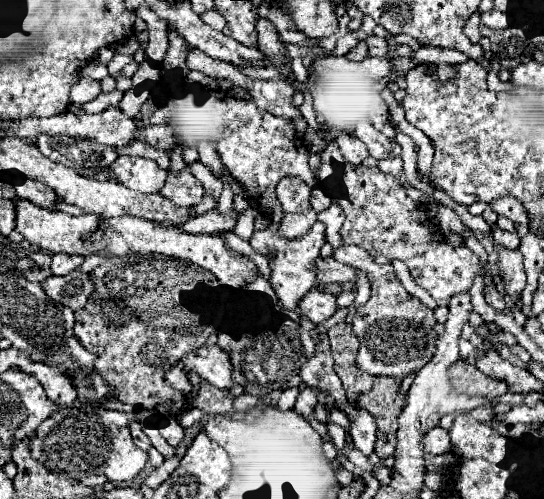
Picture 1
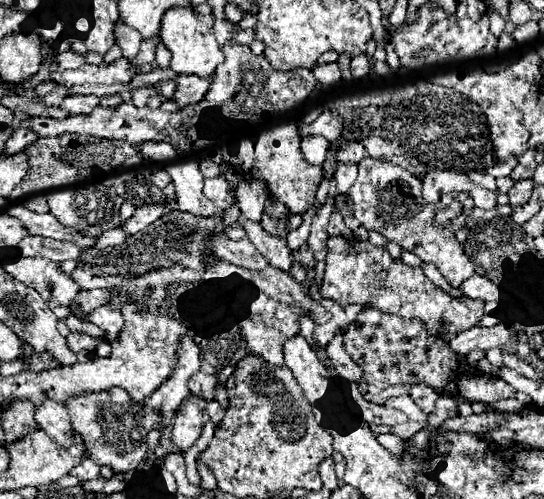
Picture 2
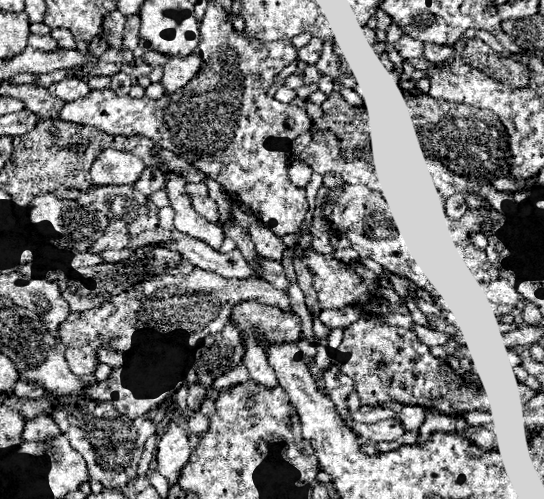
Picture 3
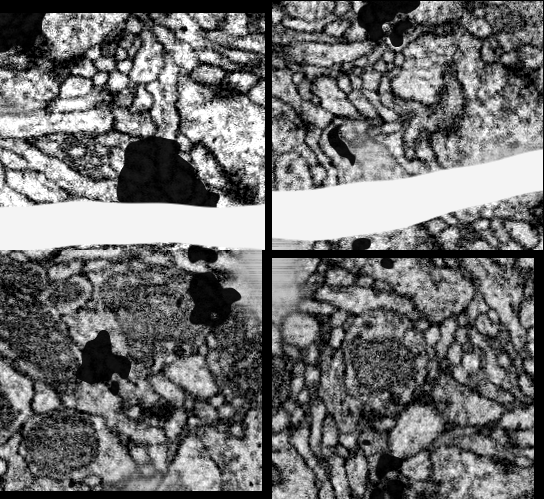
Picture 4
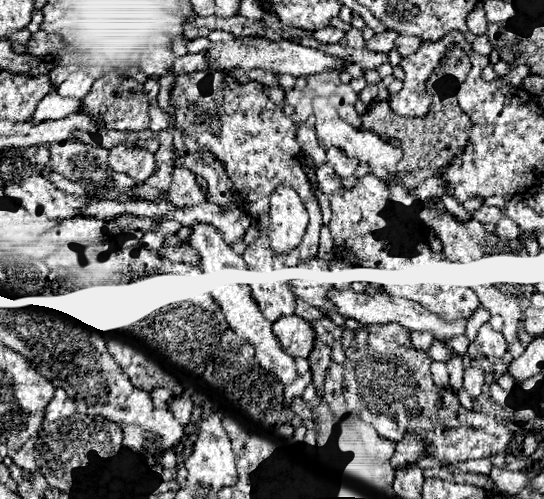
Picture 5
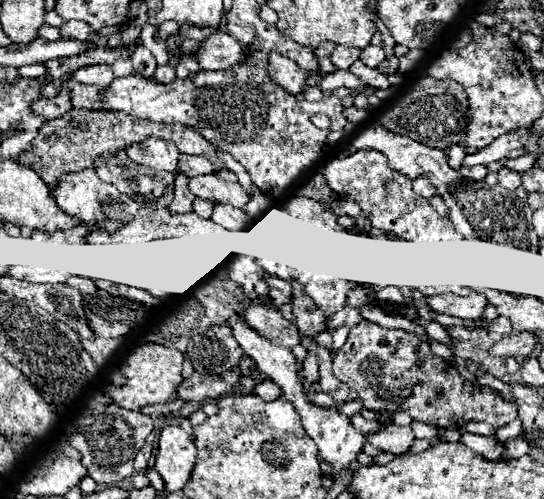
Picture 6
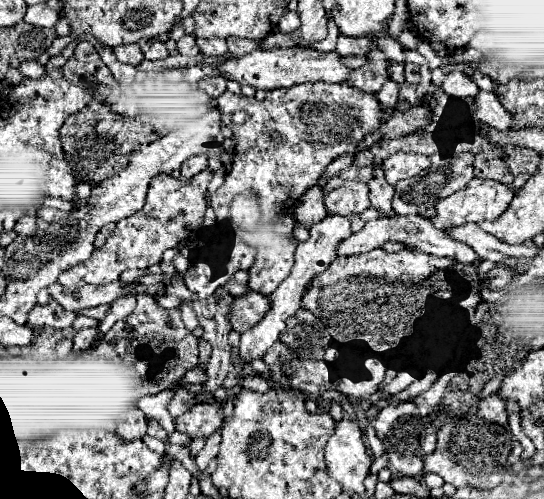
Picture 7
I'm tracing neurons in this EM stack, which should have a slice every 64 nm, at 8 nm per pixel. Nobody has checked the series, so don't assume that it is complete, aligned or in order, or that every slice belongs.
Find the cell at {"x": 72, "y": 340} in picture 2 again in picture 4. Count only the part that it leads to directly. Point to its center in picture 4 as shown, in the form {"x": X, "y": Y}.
{"x": 142, "y": 317}

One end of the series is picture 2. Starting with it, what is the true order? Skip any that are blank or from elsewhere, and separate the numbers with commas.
2, 3, 6, 7, 5, 4, 1

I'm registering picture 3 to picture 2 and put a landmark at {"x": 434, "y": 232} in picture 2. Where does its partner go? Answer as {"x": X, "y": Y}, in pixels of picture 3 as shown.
{"x": 459, "y": 239}

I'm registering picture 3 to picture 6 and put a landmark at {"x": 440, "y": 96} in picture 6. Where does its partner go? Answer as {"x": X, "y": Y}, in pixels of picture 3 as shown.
{"x": 477, "y": 124}

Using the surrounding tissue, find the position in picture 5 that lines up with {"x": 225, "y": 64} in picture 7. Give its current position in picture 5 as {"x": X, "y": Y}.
{"x": 313, "y": 54}

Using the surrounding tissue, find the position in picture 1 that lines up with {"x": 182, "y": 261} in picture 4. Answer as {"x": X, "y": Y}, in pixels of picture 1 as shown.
{"x": 191, "y": 251}

